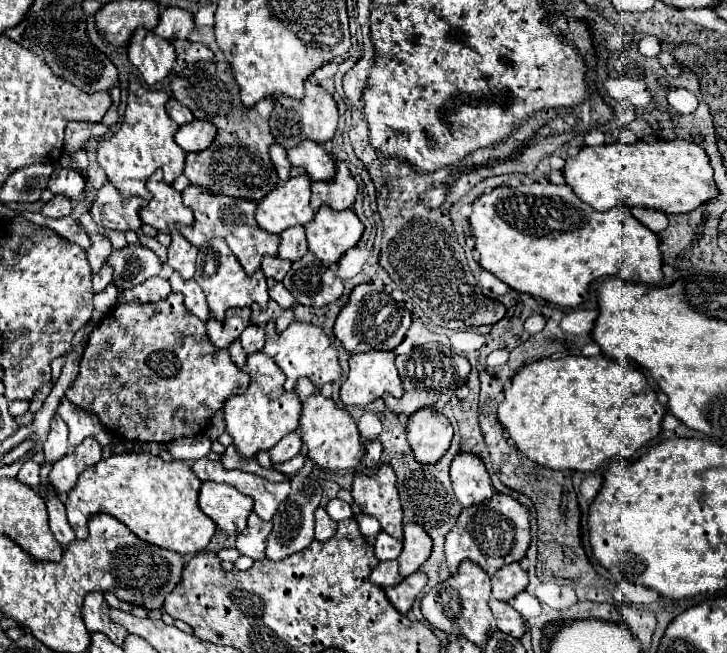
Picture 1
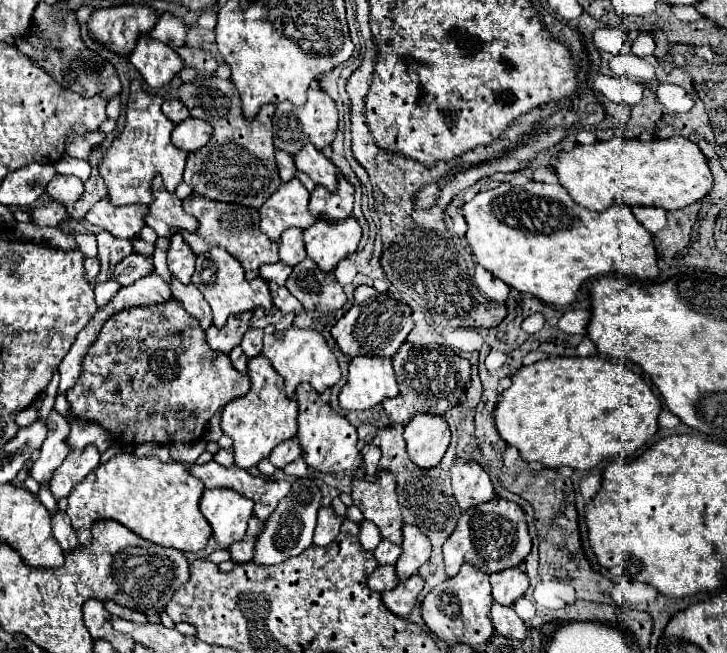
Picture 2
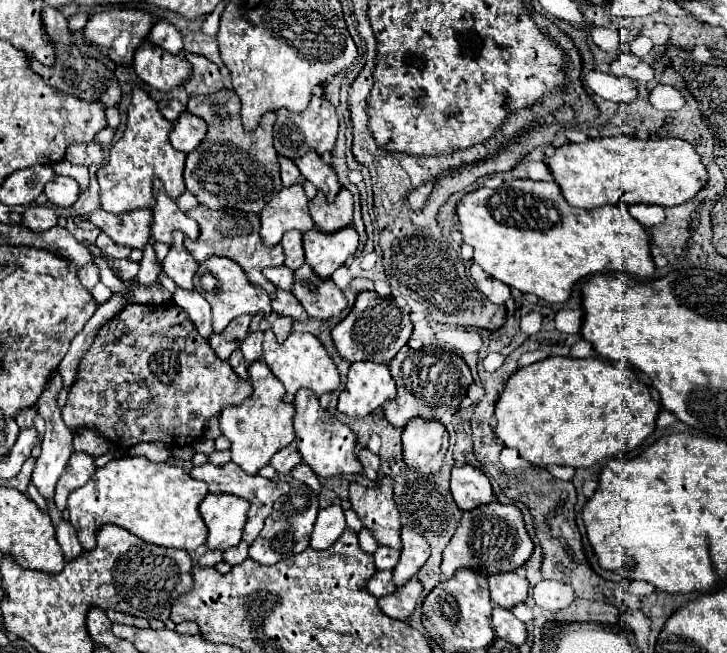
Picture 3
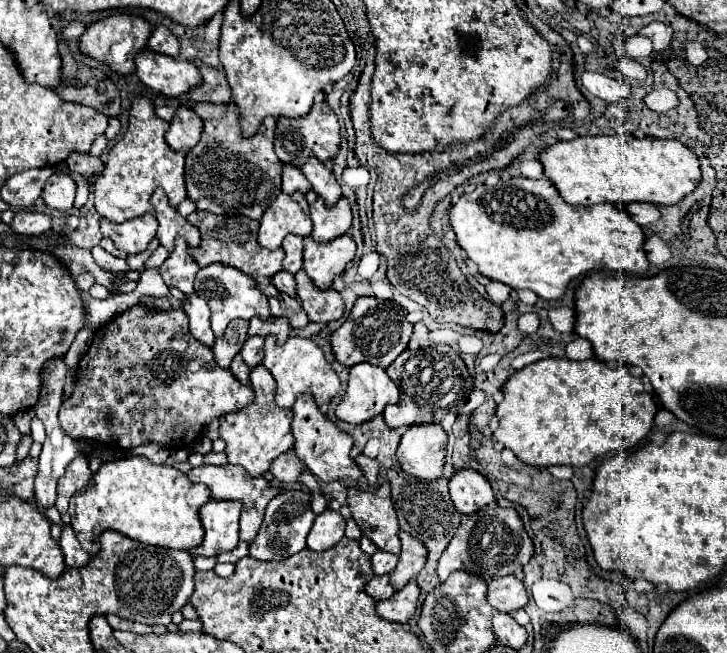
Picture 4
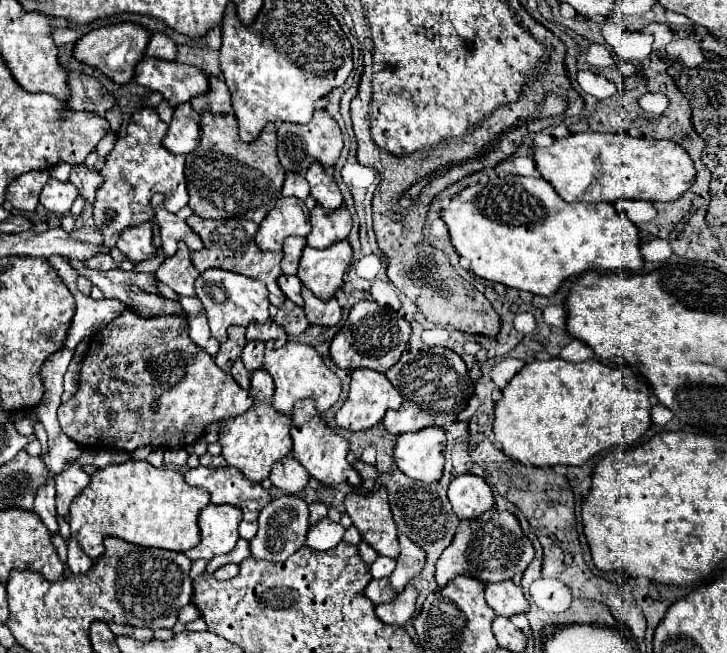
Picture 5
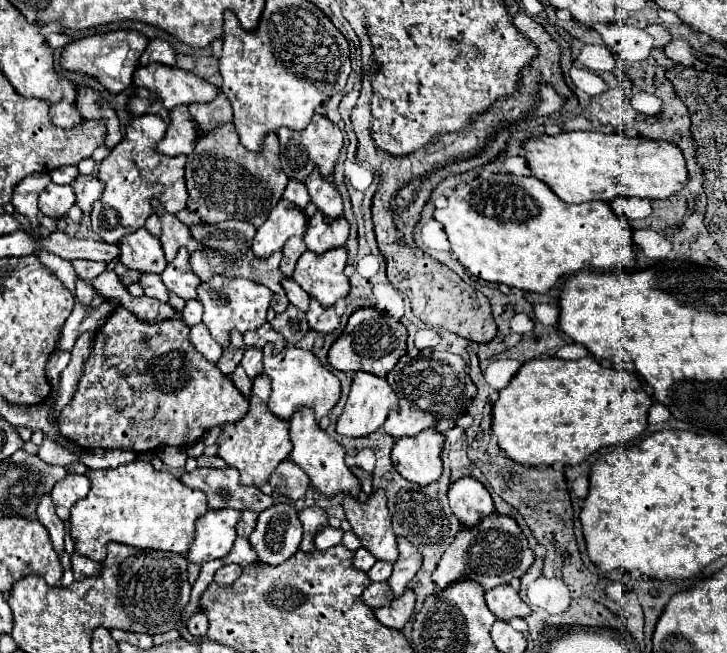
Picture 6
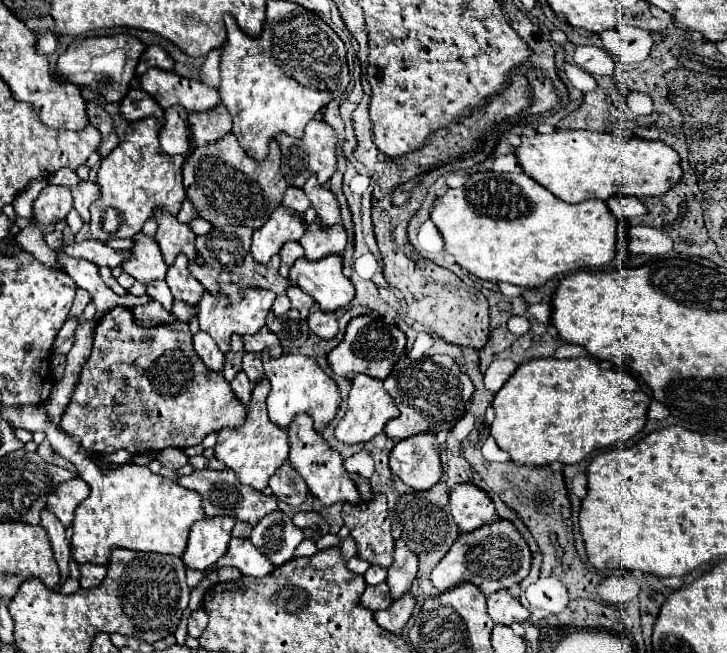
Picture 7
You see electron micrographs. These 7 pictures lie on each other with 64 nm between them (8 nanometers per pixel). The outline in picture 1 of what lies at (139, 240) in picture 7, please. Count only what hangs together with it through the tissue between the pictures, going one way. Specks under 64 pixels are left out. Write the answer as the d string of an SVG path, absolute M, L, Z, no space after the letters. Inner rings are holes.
M104 184L98 190L96 202L92 206L92 218L96 220L96 224L112 228L112 230L138 230L140 228L140 216L138 210L144 208L148 204L148 200L140 200L140 196L120 196L120 192L116 192L116 188L112 188L112 184Z

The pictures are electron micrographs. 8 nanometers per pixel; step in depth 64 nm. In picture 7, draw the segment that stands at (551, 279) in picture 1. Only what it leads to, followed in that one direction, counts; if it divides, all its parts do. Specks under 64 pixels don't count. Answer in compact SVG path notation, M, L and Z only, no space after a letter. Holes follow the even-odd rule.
M476 172L462 188L450 188L440 204L432 210L432 220L440 230L446 252L470 274L490 282L510 282L520 288L538 288L556 274L564 274L572 268L608 266L616 258L618 250L618 218L612 214L604 200L586 200L580 204L566 204L532 180L526 174L500 174Z

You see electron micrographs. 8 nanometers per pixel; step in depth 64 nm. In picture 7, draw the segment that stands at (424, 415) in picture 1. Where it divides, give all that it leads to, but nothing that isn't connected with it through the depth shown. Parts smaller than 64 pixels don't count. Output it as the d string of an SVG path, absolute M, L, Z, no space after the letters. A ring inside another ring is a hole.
M432 432L400 440L390 454L392 472L416 490L428 490L442 478L438 438Z

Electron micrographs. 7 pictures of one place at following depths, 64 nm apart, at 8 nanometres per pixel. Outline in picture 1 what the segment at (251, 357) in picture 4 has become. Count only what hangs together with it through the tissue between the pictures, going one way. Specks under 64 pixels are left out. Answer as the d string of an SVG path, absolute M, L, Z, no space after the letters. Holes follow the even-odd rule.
M248 324L248 328L244 328L244 332L240 334L240 342L242 342L246 354L260 352L264 346L264 328L256 326L256 324Z

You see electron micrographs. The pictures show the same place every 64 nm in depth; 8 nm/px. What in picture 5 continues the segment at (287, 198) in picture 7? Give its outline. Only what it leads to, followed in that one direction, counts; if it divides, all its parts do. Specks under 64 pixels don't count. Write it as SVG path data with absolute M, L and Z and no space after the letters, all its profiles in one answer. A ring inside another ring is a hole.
M288 172L286 180L284 180L284 188L282 188L282 196L296 196L300 200L306 200L308 196L308 182L296 174L296 172Z

